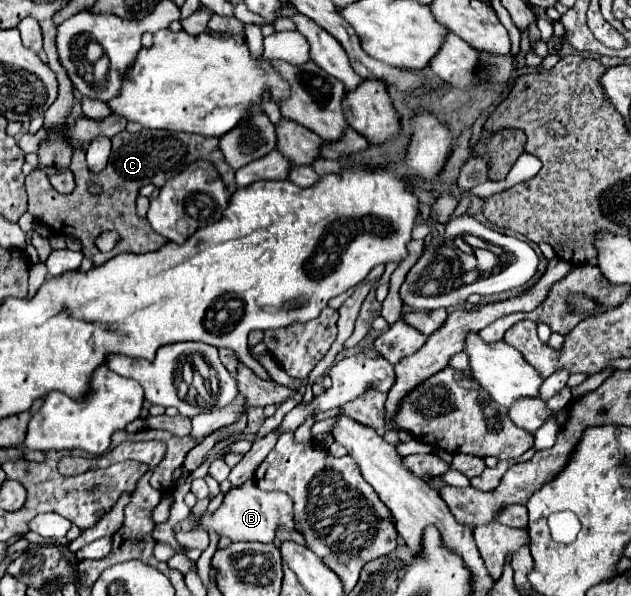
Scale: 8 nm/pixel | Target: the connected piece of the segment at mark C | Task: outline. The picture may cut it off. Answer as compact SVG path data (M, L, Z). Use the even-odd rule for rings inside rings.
M145 128L137 134L121 132L113 138L113 150L111 150L107 168L99 174L89 170L81 146L73 152L71 170L75 172L75 182L77 182L73 194L63 196L63 194L55 192L55 188L49 186L45 172L41 172L41 170L35 170L33 174L29 174L25 180L27 194L29 194L29 212L37 218L39 224L49 226L55 234L77 238L83 246L81 248L83 254L93 260L93 266L105 264L115 254L147 254L147 252L159 250L169 240L165 240L161 234L157 234L151 226L147 226L147 222L143 218L139 218L135 214L135 200L139 196L139 188L145 184L165 186L165 182L169 178L177 176L181 168L185 168L189 162L195 162L199 158L217 164L217 170L221 172L225 184L235 182L235 170L225 162L217 138L201 138L199 134L177 134L177 132L149 130L149 128ZM87 182L101 184L103 194L99 194L99 196L89 194ZM105 230L115 230L121 236L119 244L107 254L103 254L95 248L95 238Z

